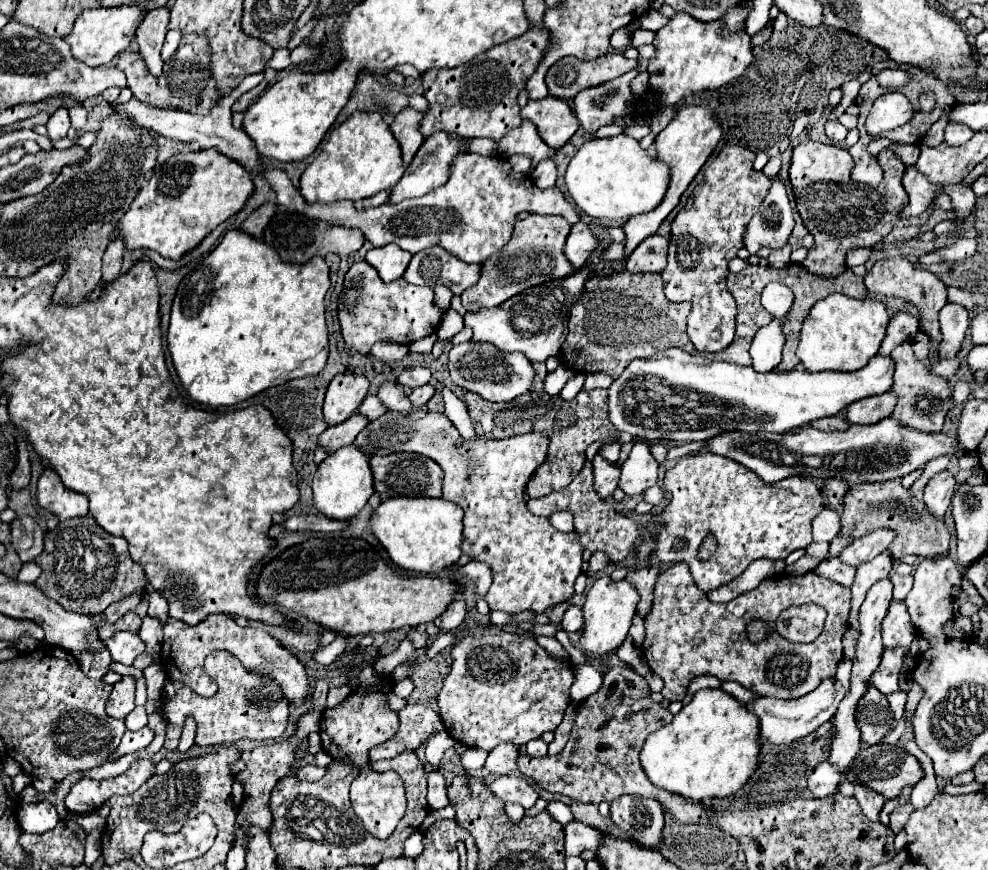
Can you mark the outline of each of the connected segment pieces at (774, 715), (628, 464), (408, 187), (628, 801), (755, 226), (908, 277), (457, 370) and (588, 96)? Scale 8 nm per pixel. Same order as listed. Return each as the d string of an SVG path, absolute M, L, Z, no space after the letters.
M832 678L832 680L824 680L816 690L812 690L810 694L806 694L802 698L794 698L794 700L754 698L746 704L746 708L758 718L762 740L766 740L770 744L790 744L798 738L812 734L818 726L828 722L836 714L836 708L842 698L844 698L844 688L836 678Z
M636 442L626 462L620 466L618 488L626 496L636 496L654 486L658 480L658 462L652 458L648 442Z
M446 132L432 134L428 140L424 140L424 144L420 146L420 152L416 152L412 164L406 168L404 176L400 178L400 182L392 188L388 202L396 204L396 202L402 202L402 200L406 200L406 198L424 196L424 194L432 192L432 190L436 190L438 186L442 186L442 184L448 180L448 166L450 166L450 162L452 162L454 156L460 154L460 152L466 152L466 144L464 144L462 138L450 136L450 134L446 134Z
M620 796L610 804L612 822L644 848L658 848L664 828L664 810L656 800Z
M772 178L772 188L768 190L768 196L748 224L744 244L750 254L756 254L760 246L770 246L772 250L776 250L788 242L792 228L794 218L786 186L780 178Z
M896 256L896 258L884 258L884 260L874 262L872 268L864 274L864 284L866 284L868 292L878 292L878 294L884 294L884 296L898 296L898 298L904 298L904 300L912 302L920 312L920 328L924 332L928 332L932 336L932 340L934 340L934 348L932 348L930 356L940 358L938 356L938 342L940 342L938 312L948 302L946 300L946 286L942 284L942 280L938 280L928 270L912 268L912 264L906 258Z
M464 342L450 350L450 378L464 390L480 394L484 400L490 402L508 402L524 392L530 392L534 382L534 368L530 360L520 352L500 352L492 344L478 344L478 342Z
M636 66L632 72L626 72L620 78L614 78L610 82L604 82L594 88L582 90L574 98L574 110L576 116L586 132L596 132L600 126L612 124L616 116L626 116L634 104L630 82L638 74Z

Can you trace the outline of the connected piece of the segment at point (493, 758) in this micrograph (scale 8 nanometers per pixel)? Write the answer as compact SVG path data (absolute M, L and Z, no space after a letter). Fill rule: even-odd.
M498 744L494 750L490 750L484 768L490 774L514 774L516 772L516 758L520 756L520 748L514 744Z

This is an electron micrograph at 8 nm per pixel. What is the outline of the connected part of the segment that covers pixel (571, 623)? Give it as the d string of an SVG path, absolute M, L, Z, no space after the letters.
M570 606L566 612L564 612L564 620L562 620L562 628L566 632L578 632L584 624L584 618L582 618L582 610L578 606Z

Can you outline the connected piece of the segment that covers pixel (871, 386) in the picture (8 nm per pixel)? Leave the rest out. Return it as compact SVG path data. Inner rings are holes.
M668 348L650 358L636 358L628 364L628 368L624 368L624 372L608 388L608 418L620 432L628 432L632 438L674 440L680 444L708 440L728 430L784 432L794 426L806 426L816 418L834 416L860 398L888 392L892 386L892 374L894 362L890 356L874 356L862 370L856 372L756 372L752 366L714 362L688 354L682 348Z

